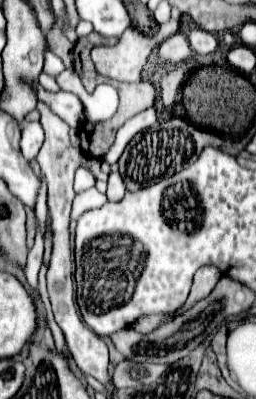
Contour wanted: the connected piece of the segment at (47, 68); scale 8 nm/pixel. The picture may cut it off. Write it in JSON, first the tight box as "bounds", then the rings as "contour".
{"bounds":[44,45,64,77],"contour":[[[48,45],[46,47],[46,53],[44,53],[44,73],[48,73],[50,77],[58,77],[64,69],[64,63],[60,61],[60,57]]]}

